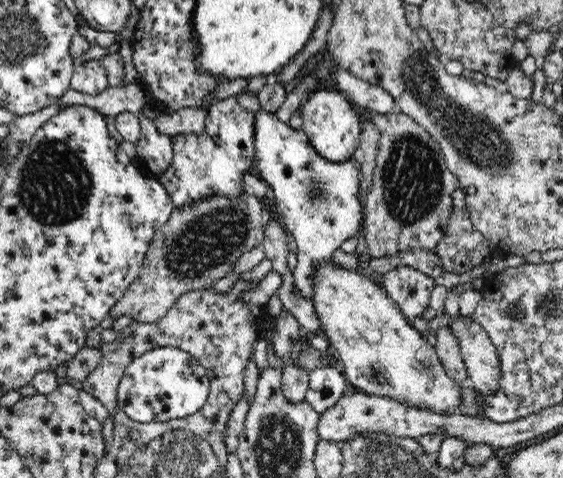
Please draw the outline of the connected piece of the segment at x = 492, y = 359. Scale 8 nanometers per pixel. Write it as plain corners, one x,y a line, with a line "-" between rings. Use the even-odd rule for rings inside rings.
458,316
451,329
458,338
469,376
468,384
482,395
496,393
503,369
489,334
470,317

